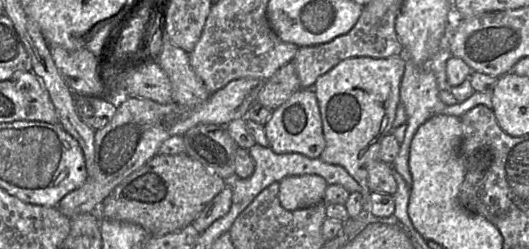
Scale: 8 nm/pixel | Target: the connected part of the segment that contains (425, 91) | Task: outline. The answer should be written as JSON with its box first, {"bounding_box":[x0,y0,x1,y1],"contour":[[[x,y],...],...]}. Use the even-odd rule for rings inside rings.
{"bounding_box":[392,57,492,195],"contour":[[[404,57],[405,60],[405,71],[402,77],[401,86],[400,86],[400,103],[403,104],[406,114],[407,114],[407,130],[403,142],[400,145],[399,153],[392,164],[392,168],[396,170],[410,187],[411,195],[411,186],[412,186],[412,176],[409,167],[409,157],[410,157],[410,146],[412,140],[418,130],[418,128],[425,123],[428,119],[436,115],[452,115],[461,118],[466,112],[477,105],[485,105],[489,108],[492,108],[492,95],[490,93],[480,93],[474,92],[466,101],[462,103],[456,103],[455,105],[446,105],[444,104],[439,97],[439,88],[437,85],[437,80],[435,74],[428,66],[420,66],[414,63],[409,57]]]}

